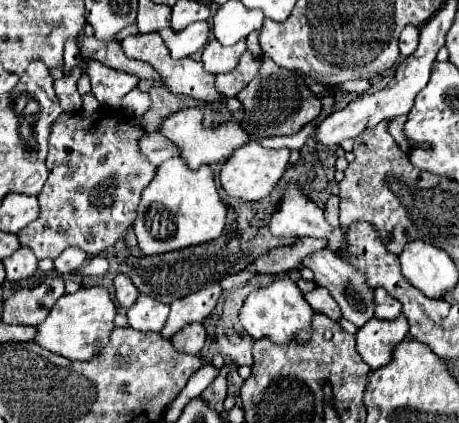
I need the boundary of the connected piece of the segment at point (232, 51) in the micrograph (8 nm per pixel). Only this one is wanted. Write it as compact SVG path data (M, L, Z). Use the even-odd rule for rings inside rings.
M211 40L203 50L203 66L211 74L223 74L237 66L239 56L245 52L245 40L239 40L235 46L223 46L217 40Z

